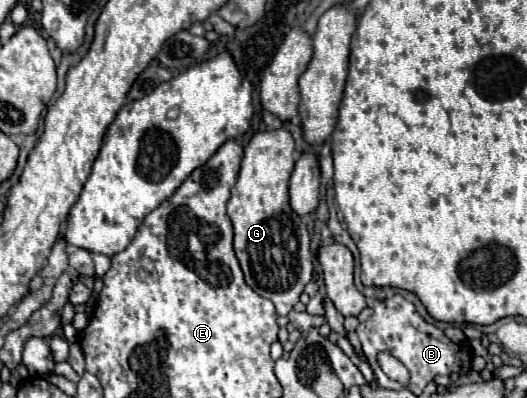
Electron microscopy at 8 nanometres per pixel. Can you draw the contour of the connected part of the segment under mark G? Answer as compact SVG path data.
M286 129L256 133L244 147L242 169L228 201L228 217L234 227L234 253L246 277L246 285L252 287L260 297L270 299L276 305L278 315L288 315L300 301L306 283L312 279L312 255L310 235L302 217L294 215L288 203L288 179L294 169L294 139Z

